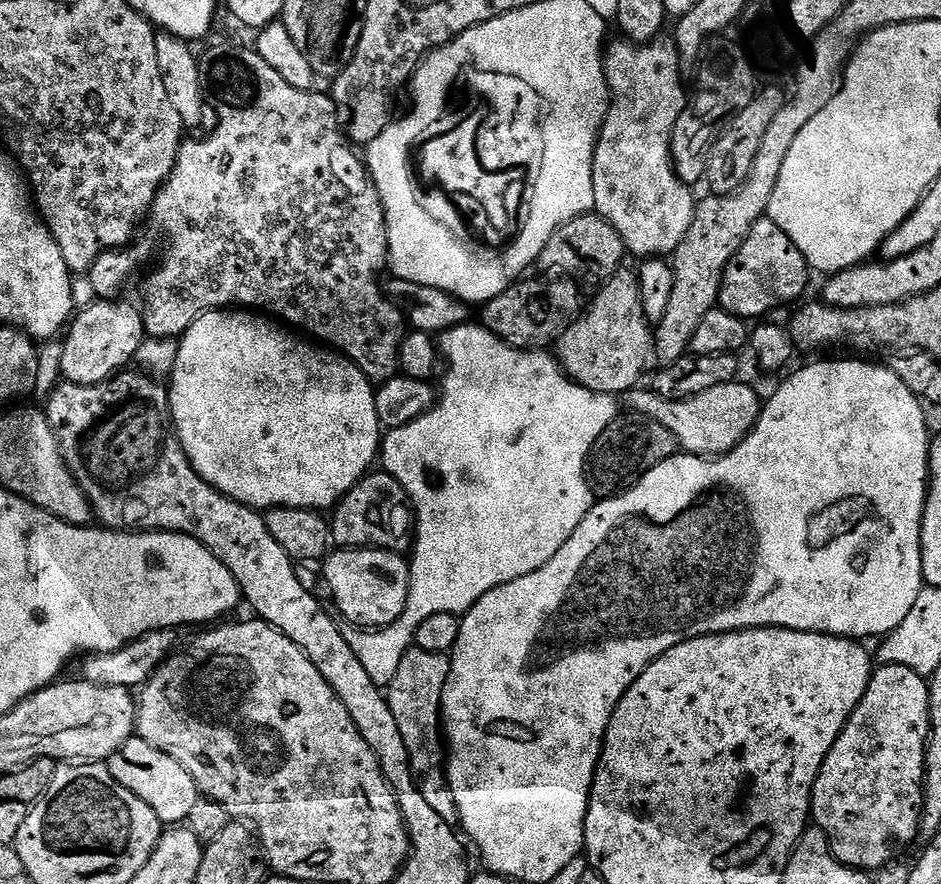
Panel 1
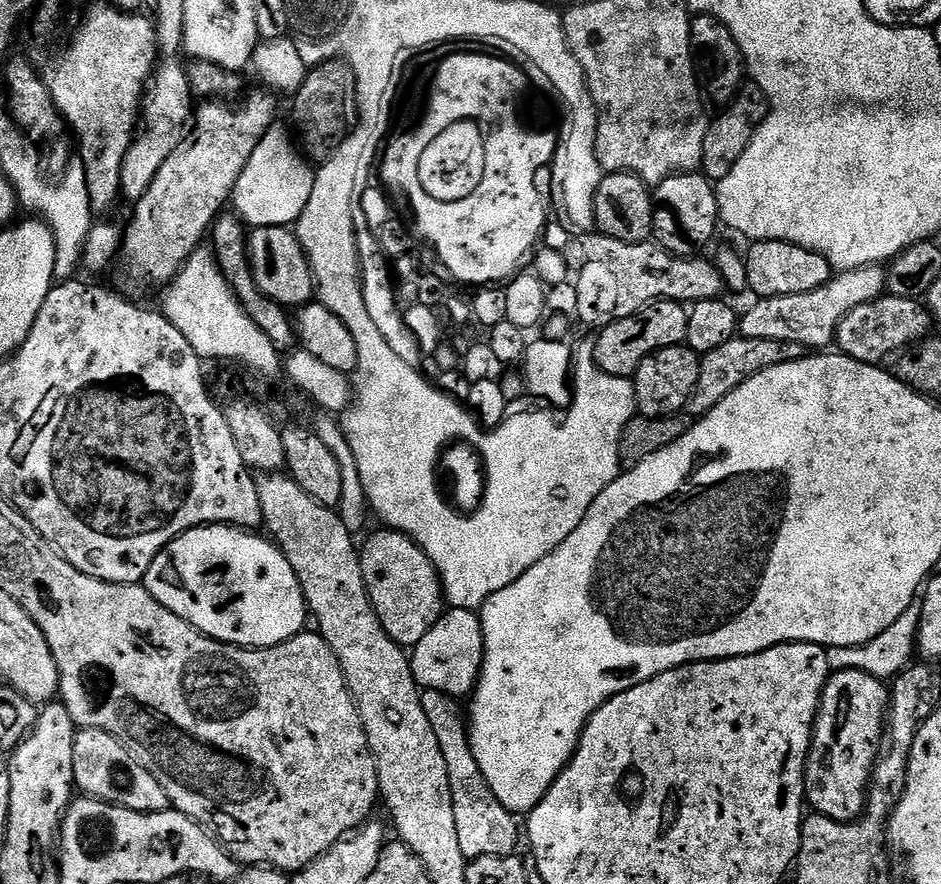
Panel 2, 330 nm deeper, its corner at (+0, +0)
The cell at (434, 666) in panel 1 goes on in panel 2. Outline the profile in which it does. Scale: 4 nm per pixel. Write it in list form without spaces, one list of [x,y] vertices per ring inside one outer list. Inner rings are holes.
[[[421,691],[420,701],[422,710],[426,710],[426,718],[430,721],[430,727],[434,730],[434,735],[438,738],[438,746],[442,746],[442,758],[446,760],[446,770],[450,776],[450,798],[454,806],[454,823],[458,830],[458,846],[462,846],[462,854],[465,860],[477,860],[487,856],[510,856],[517,851],[516,843],[521,843],[522,832],[516,829],[517,817],[508,812],[494,798],[494,790],[486,782],[482,770],[472,753],[472,747],[468,741],[468,725],[466,723],[465,713],[460,712],[461,701],[454,696],[447,696],[441,692]]]

